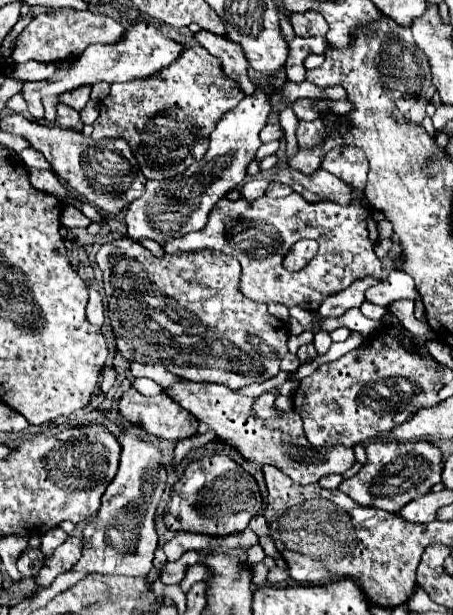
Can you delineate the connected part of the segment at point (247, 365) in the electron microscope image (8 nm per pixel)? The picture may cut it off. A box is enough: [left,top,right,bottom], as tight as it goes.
[96,237,288,389]

